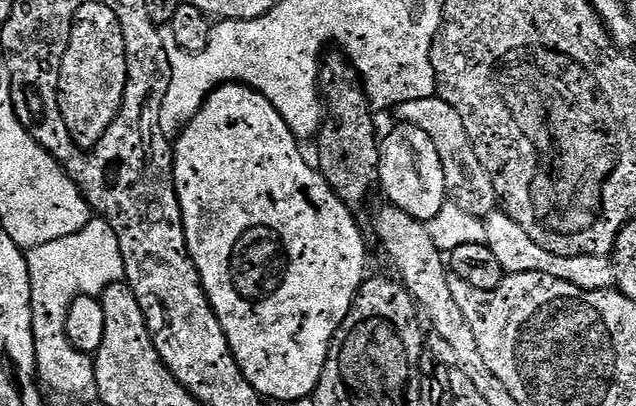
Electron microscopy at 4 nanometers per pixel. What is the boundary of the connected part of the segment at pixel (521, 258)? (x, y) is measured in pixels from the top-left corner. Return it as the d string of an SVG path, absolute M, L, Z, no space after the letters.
M495 210L487 215L486 241L489 249L494 252L494 256L505 273L519 274L520 272L542 271L548 275L554 275L560 280L568 280L585 290L609 290L616 282L616 267L609 257L600 256L556 256L546 250L545 246L538 245L524 228L516 224L505 211Z

